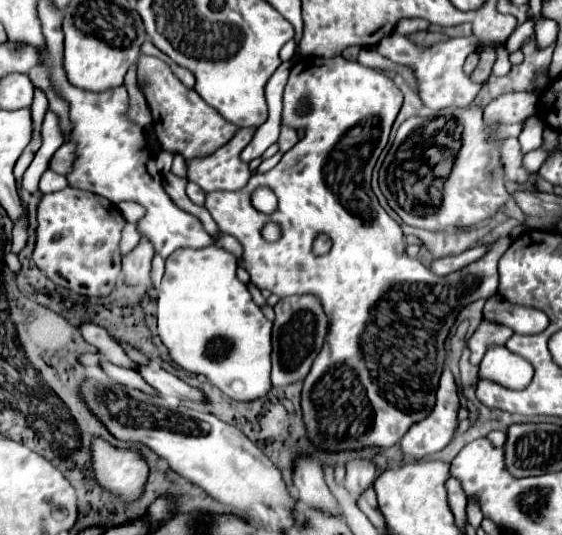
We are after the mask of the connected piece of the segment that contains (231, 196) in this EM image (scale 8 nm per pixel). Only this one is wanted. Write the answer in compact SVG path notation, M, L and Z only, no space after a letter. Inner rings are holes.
M340 55L330 59L300 59L292 67L284 91L282 125L304 129L306 135L296 147L284 153L274 169L266 175L252 175L248 164L240 162L240 153L250 143L256 127L238 129L226 145L212 155L188 159L186 167L188 181L194 181L208 193L206 209L220 231L236 237L244 247L242 267L250 273L250 281L258 289L268 289L280 299L316 295L324 307L328 335L312 371L304 379L302 421L308 441L316 449L328 453L360 451L368 447L388 449L434 409L430 401L426 407L410 407L406 411L386 405L386 401L378 397L378 385L370 381L368 369L362 369L358 345L358 339L370 321L370 307L374 307L390 287L408 281L406 277L412 275L414 283L436 285L442 281L426 267L422 269L422 263L416 261L414 273L412 269L404 271L408 259L402 229L382 209L370 187L372 169L388 143L400 107L400 89L390 77L376 69L358 61L348 61ZM302 99L310 99L312 111L308 115L296 115L296 103ZM262 185L272 189L278 199L278 207L272 215L266 215L252 205L252 193ZM268 221L282 225L282 239L276 243L266 243L260 235ZM318 233L326 233L332 239L332 249L322 257L312 253L312 241Z

